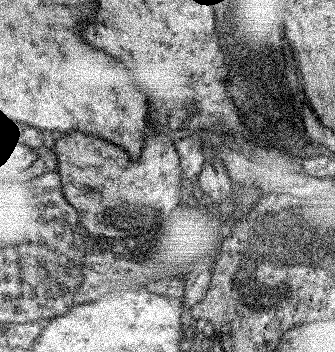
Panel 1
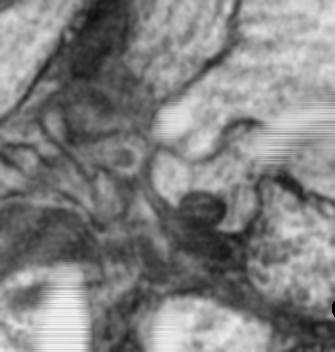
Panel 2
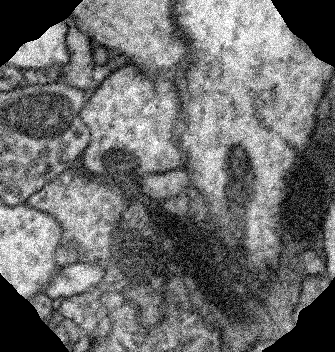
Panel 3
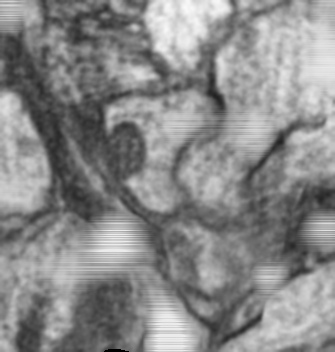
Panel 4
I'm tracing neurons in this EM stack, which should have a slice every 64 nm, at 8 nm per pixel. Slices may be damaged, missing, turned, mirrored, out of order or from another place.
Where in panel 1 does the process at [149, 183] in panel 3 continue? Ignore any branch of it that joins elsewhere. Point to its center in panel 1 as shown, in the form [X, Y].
[192, 152]

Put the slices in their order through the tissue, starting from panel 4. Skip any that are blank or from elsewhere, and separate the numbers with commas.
4, 2, 1, 3

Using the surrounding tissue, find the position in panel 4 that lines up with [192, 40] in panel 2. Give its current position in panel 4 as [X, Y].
[303, 155]

